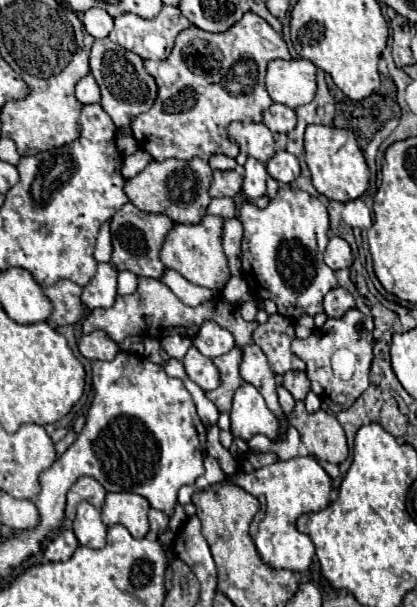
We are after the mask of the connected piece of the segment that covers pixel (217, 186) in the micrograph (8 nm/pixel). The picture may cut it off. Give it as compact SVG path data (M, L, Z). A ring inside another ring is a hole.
M215 170L209 194L211 194L211 198L235 196L241 190L241 182L243 182L243 178L241 178L241 174L237 170L227 170L227 172Z

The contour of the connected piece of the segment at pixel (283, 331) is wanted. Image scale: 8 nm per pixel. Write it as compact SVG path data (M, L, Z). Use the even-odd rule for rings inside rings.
M281 314L269 316L265 324L259 324L253 332L253 342L263 350L273 372L283 376L289 370L305 370L303 360L299 360L291 350L291 340L295 338L293 322Z

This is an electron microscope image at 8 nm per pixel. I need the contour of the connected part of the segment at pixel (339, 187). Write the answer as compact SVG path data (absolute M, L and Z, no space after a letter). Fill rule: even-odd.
M309 124L305 128L305 162L311 170L313 186L317 188L317 192L325 194L329 200L337 200L337 202L355 200L369 186L369 166L351 130Z

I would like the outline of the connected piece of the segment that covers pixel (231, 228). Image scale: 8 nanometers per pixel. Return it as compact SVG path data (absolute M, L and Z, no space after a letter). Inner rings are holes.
M233 216L225 220L223 228L223 248L229 260L231 272L241 272L241 260L239 260L239 248L241 248L241 238L243 238L243 226L239 224L239 218Z

